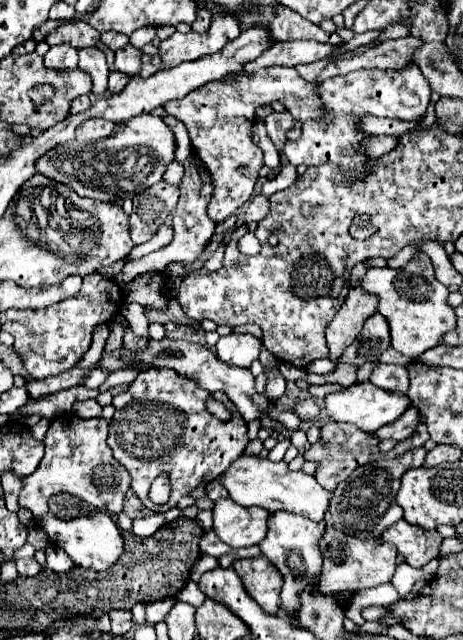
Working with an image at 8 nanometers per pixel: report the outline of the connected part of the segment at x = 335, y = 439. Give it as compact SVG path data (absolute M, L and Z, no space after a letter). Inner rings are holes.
M328 422L322 426L322 438L320 442L330 442L328 448L320 448L320 442L314 444L312 448L308 448L304 452L304 458L306 460L316 460L320 464L318 472L314 474L314 478L318 480L318 484L322 484L326 490L336 490L340 482L344 482L350 472L354 472L358 466L364 466L368 462L374 462L374 460L394 460L398 456L402 456L406 450L412 450L412 448L420 448L426 444L428 440L428 430L426 430L426 424L420 422L416 432L412 434L412 438L406 438L402 442L398 442L390 452L380 452L378 450L378 442L376 438L372 438L372 434L366 436L366 432L362 432L360 428L356 428L354 424L342 424L342 422ZM326 456L330 456L330 460L326 462Z

